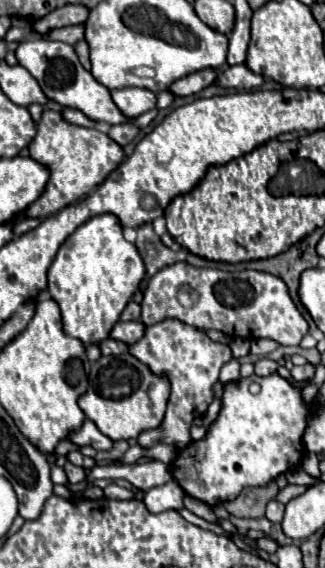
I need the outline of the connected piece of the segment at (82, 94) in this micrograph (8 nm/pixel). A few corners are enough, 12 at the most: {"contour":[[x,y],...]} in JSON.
{"contour":[[26,39],[16,59],[44,95],[96,123],[146,127],[126,117],[72,45]]}

